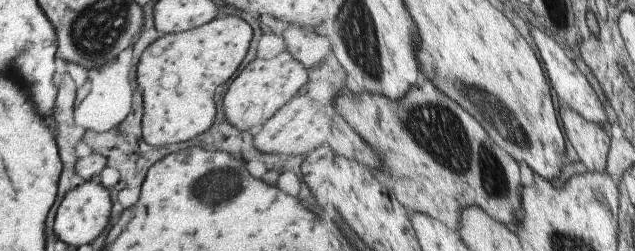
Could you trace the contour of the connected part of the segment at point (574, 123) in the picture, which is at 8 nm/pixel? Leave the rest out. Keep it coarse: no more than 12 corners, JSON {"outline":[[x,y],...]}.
{"outline":[[569,106],[566,136],[587,170],[607,172],[612,147],[599,123]]}

